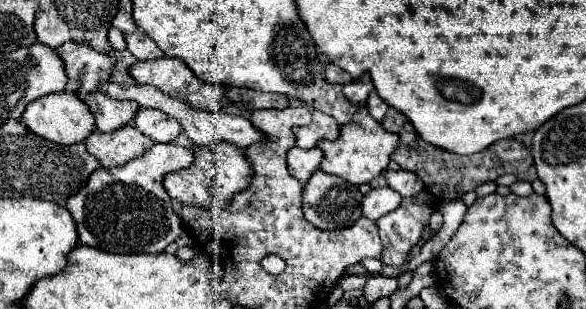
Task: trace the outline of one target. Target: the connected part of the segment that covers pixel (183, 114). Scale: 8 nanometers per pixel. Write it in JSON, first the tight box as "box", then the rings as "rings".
{"box":[98,79,262,149],"rings":[[[108,79],[108,81],[100,81],[98,83],[98,89],[102,93],[108,93],[110,97],[116,97],[116,99],[132,99],[132,101],[140,103],[140,107],[152,107],[152,109],[164,111],[166,115],[174,117],[182,125],[182,129],[186,131],[186,135],[190,137],[190,141],[194,141],[196,145],[210,145],[210,143],[226,141],[226,143],[232,143],[232,145],[244,149],[244,147],[248,147],[252,143],[262,141],[262,133],[258,133],[258,129],[254,129],[254,125],[246,117],[230,115],[230,113],[212,113],[212,111],[194,109],[192,105],[188,105],[184,101],[178,101],[178,99],[174,99],[170,95],[160,93],[152,85],[126,85],[126,83],[116,83],[116,81]]]}

